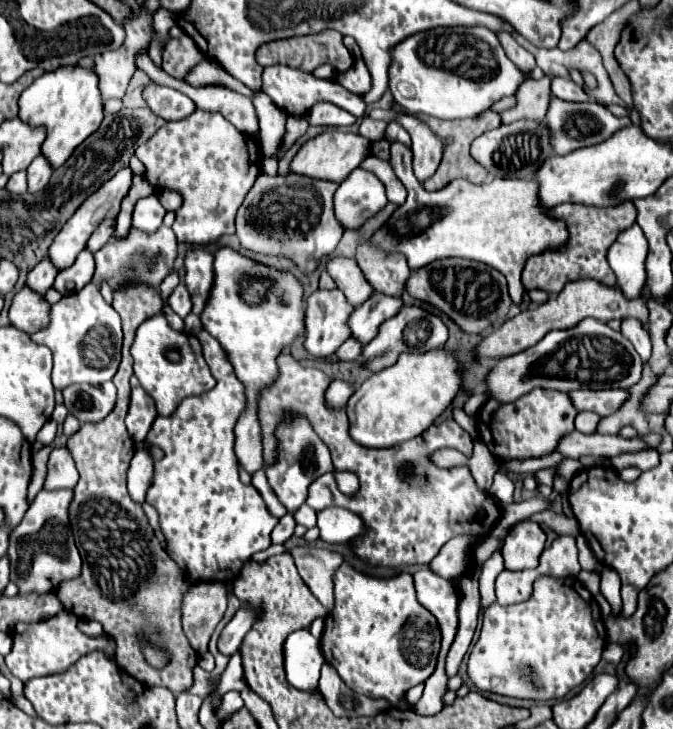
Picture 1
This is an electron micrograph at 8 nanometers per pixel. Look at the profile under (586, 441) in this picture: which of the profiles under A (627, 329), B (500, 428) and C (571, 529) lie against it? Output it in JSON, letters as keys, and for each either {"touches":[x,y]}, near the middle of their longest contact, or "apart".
{"A":"apart","B":{"touches":[561,438]},"C":"apart"}

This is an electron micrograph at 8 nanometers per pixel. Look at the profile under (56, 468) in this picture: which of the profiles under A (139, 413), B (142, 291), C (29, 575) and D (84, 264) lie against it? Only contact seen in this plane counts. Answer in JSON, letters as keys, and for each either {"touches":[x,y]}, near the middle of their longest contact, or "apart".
{"A":"apart","B":{"touches":[75,465]},"C":{"touches":[58,487]},"D":"apart"}

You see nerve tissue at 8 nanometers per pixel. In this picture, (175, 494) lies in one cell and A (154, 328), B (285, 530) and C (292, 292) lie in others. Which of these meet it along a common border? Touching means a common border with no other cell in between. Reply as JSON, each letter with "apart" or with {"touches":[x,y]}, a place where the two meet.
{"A":{"touches":[203,392]},"B":{"touches":[272,531]},"C":{"touches":[239,381]}}

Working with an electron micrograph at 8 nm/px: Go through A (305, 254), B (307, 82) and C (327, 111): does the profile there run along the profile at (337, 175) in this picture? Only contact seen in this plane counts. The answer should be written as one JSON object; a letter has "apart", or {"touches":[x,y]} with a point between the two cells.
{"A":{"touches":[314,177]},"B":{"touches":[365,137]},"C":{"touches":[337,128]}}

